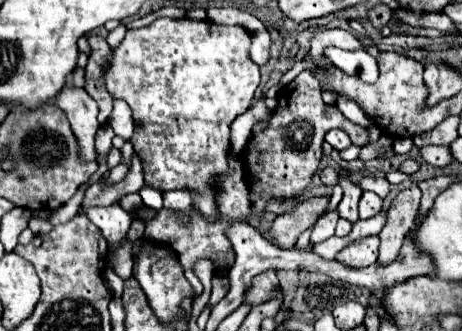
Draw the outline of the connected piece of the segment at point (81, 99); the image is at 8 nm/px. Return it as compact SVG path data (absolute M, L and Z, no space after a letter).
M66 84L60 94L54 96L54 104L62 108L68 116L68 122L78 138L80 156L82 160L96 160L94 150L94 136L98 126L98 106L96 102L86 94L84 88L78 88L74 84Z

